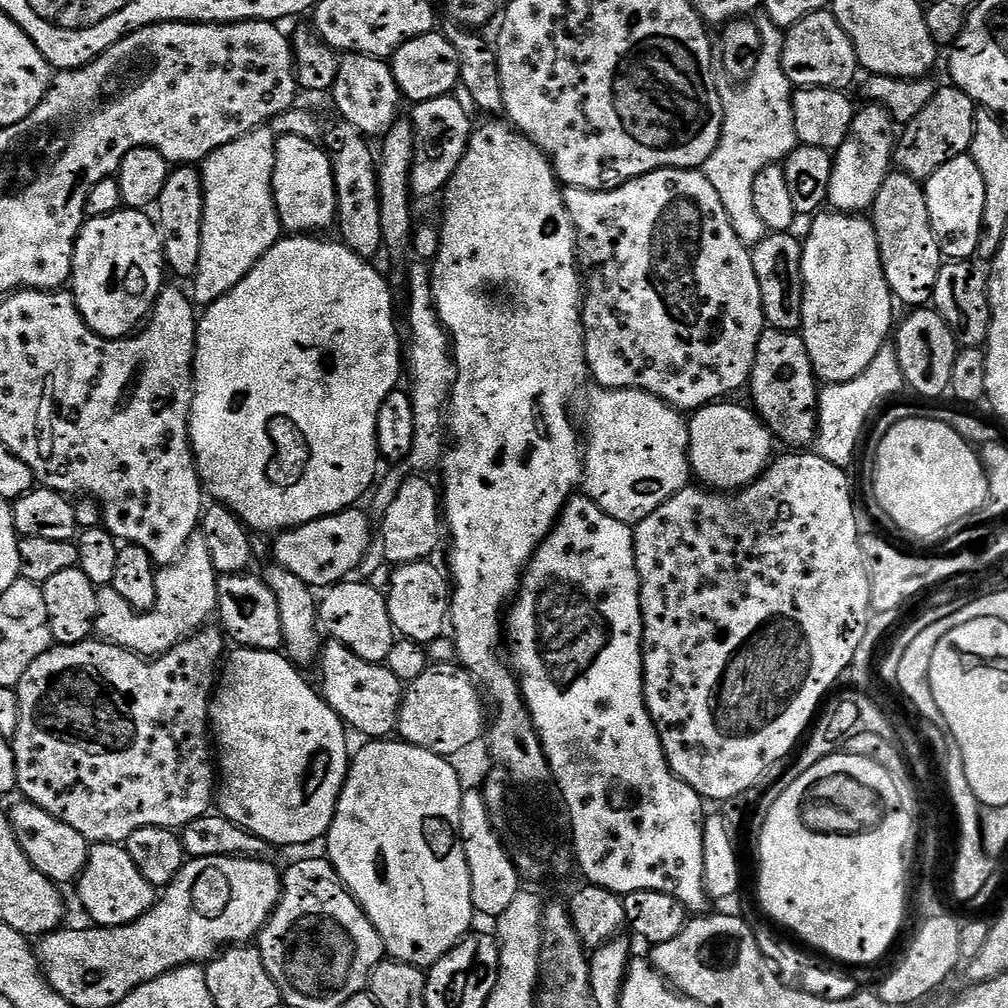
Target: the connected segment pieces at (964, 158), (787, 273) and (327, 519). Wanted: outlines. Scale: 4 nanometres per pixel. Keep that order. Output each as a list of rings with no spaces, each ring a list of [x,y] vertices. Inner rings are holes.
[[[965,154],[946,162],[924,184],[926,210],[930,210],[930,226],[934,226],[934,238],[938,238],[940,252],[949,261],[972,260],[980,251],[980,238],[984,230],[986,206],[986,182],[982,182],[982,170]]]
[[[773,232],[751,249],[754,274],[758,274],[758,286],[762,290],[764,319],[771,327],[787,332],[797,331],[802,318],[804,301],[804,279],[802,278],[801,241],[787,232]]]
[[[353,506],[333,516],[323,516],[309,524],[285,530],[275,537],[271,559],[279,567],[300,578],[313,590],[327,590],[353,575],[372,544],[374,524],[368,521],[363,507]]]

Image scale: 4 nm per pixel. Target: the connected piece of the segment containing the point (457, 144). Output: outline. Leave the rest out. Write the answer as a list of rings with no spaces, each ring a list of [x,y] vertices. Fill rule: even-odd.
[[[455,95],[442,98],[430,98],[415,105],[410,119],[414,130],[414,158],[408,175],[408,186],[413,197],[432,196],[443,193],[458,170],[462,158],[468,149],[468,143],[474,131],[474,123],[468,112],[456,101]]]

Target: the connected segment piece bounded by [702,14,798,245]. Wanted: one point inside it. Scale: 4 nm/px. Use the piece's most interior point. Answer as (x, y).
(758, 130)

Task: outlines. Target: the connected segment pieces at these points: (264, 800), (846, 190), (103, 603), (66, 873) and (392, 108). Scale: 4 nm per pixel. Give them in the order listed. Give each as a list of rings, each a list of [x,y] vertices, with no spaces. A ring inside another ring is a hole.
[[[237,647],[232,651],[227,653],[226,659],[223,661],[218,683],[208,706],[210,732],[214,737],[215,751],[218,753],[219,815],[230,818],[230,822],[242,826],[250,834],[258,834],[258,838],[262,838],[266,843],[273,846],[279,846],[279,844],[312,844],[319,836],[320,839],[327,837],[328,827],[332,824],[332,819],[336,813],[336,803],[344,788],[344,779],[348,777],[350,748],[348,752],[349,733],[346,731],[346,725],[340,719],[340,715],[324,701],[319,691],[313,685],[311,688],[304,681],[303,674],[305,673],[295,666],[286,655],[280,652],[263,652],[262,650],[242,647]]]
[[[871,102],[865,103],[865,108],[861,107],[857,111],[854,122],[850,126],[850,134],[846,134],[846,142],[842,142],[842,146],[836,149],[834,153],[834,159],[832,162],[832,173],[830,174],[830,190],[828,191],[828,204],[831,205],[835,211],[846,212],[849,214],[864,214],[871,209],[872,204],[878,198],[878,190],[882,190],[882,182],[886,179],[890,169],[894,164],[894,153],[896,150],[896,142],[898,139],[898,125],[895,120],[892,119],[892,114],[884,109],[883,104],[874,104]]]
[[[198,530],[186,542],[180,557],[172,564],[163,565],[156,574],[156,601],[148,612],[137,612],[114,590],[111,586],[101,587],[98,591],[98,614],[96,615],[95,635],[101,640],[106,640],[110,644],[117,644],[120,648],[125,648],[136,655],[145,658],[155,658],[163,656],[184,640],[187,636],[192,636],[209,623],[208,620],[217,615],[216,603],[218,602],[218,574],[214,570],[214,561],[210,558],[210,550],[206,546],[206,538]]]
[[[21,799],[20,804],[10,808],[10,819],[12,829],[30,862],[46,878],[50,878],[58,886],[65,886],[71,882],[79,881],[82,870],[88,861],[88,850],[90,842],[74,830],[74,826],[66,826],[66,822],[58,822],[46,810],[42,810],[36,804],[31,804],[29,800]]]
[[[359,54],[340,56],[338,78],[332,87],[330,99],[340,111],[339,119],[350,126],[358,126],[360,133],[369,138],[384,137],[398,119],[399,112],[396,111],[399,110],[400,104],[402,105],[400,88],[394,82],[391,63],[378,56]]]

